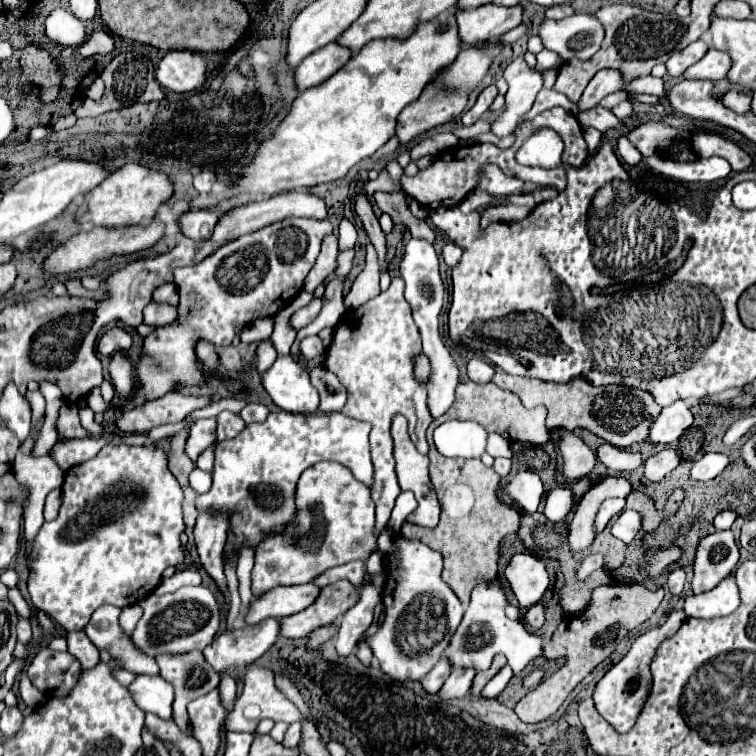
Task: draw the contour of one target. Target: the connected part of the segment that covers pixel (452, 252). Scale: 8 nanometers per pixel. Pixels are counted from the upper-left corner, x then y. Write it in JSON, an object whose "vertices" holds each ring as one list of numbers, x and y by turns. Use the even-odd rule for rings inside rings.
{"vertices":[[445,243,445,247,443,247,443,259,445,259,445,263,453,269,457,263,459,263,459,259,461,259,461,253,463,253,463,249,459,247,459,245,455,245,455,243]]}

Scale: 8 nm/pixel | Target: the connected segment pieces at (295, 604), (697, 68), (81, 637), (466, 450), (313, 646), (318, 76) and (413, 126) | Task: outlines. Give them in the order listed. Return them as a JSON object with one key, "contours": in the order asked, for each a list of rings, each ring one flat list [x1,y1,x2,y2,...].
{"contours":[[[303,583,303,585,289,585,289,587,273,587,251,601,245,623,255,625,267,617,287,617,291,613,299,613,315,601,319,595,319,587,315,583]],[[709,49,703,59,693,63,683,73,683,79,709,79,709,81,725,79,729,67,731,67,731,57,727,57,727,53,717,51,717,49]],[[83,631,67,633,67,643,69,643,69,653,81,663,83,669,95,667,99,663,99,649,89,641,89,637]],[[445,421,435,429,435,447,445,457,481,457,487,431,475,421]],[[335,623,315,629,315,631,307,637,307,651,319,651,319,649,323,647,323,643,331,641,333,637,335,637]],[[335,43,325,45,323,49,319,49,319,53,313,53,311,57,307,57,307,61,301,61,301,65,295,69,295,89,301,93,309,87,327,81,349,59,351,53,347,53,347,49,339,49,339,45]],[[493,47,491,49,467,49,461,51,461,55,431,83,425,87,425,91,421,93,419,101,413,101,411,105,407,105,399,117,397,117,397,127,395,127,395,135,399,139,399,145,409,145,415,137,431,131,437,125,449,123,451,119,455,119,467,105,467,97,473,89,473,85,489,71,491,63,493,63]]]}

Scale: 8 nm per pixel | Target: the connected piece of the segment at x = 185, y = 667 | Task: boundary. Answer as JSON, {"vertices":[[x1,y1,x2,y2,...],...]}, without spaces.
{"vertices":[[191,651,179,657,157,657,157,665,161,677,175,687,173,721,187,737,191,737,193,725,187,713,187,703,217,689,221,677,207,665,207,661,203,661,201,651]]}

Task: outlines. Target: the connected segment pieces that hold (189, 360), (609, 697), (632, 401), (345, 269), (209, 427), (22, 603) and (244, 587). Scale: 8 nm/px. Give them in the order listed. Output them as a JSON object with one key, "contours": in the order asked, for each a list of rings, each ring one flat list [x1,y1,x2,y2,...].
{"contours":[[[291,217,219,247,193,267,179,267,175,271,175,285,181,295,179,317,175,323,159,327,145,337,143,357,137,363,137,393,121,409,129,411,177,387,201,385,205,373,195,357,197,341,207,339,217,347,231,345,235,329,243,329,261,315,275,315,279,307,289,305,301,291,323,239,331,233,333,225,329,219]],[[673,609,673,611,667,615,665,625,655,627,655,629,651,629,649,633,639,635,639,637,633,641,629,653,627,653,619,663,615,663,615,665,599,679,599,683,595,685,595,691,593,691,595,707,597,707,597,711,613,725,613,729,615,729,617,733,627,733,627,731,635,725,635,721,637,721,637,717,639,717,639,713,641,713,641,709,643,709,643,705,645,705,645,701,647,701,647,693,649,693,649,687,651,687,651,671,649,671,649,665,651,665,651,657,655,655,655,647,659,647,659,643,661,643,663,639,675,635,677,629,681,627,685,619,686,615,683,610]],[[501,369,495,371,491,381,501,389,519,395,523,405,529,409,537,405,545,405,549,429,555,429,555,427,561,427,567,431,573,431,577,427,587,429,595,433,597,437,603,437,603,441,615,447,629,447,633,443,645,441,651,421,659,415,659,409,661,409,649,393,641,389,631,389,625,385,593,387,585,379,573,379,569,383,545,383,531,377,507,375]],[[339,249,339,253,337,253,337,269,333,273,339,275,339,277,349,275,349,271,353,267,353,257,355,257,353,249,345,249,345,251]],[[215,417,195,421,195,425,191,427,191,433,189,433,189,439,187,439,187,455,191,461,197,461,197,457,217,441,215,427,217,427]],[[18,588,9,589,8,596,11,602,14,604,17,613,24,618,31,619,30,608,25,599,22,597,19,589]],[[243,547,239,551,239,563,237,563,237,577,239,577,239,593,243,601,243,611,247,609,247,601,251,601,251,569,253,569,253,557,255,551,251,547]]]}

